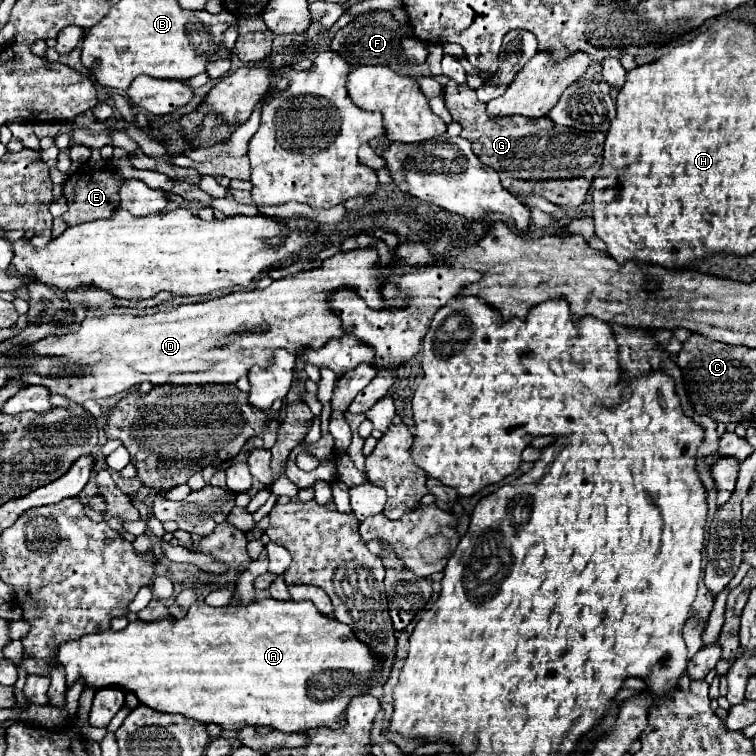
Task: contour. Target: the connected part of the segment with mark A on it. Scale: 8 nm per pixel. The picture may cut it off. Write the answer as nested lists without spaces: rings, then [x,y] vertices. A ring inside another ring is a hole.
[[[197,600],[181,620],[161,622],[129,622],[121,632],[105,630],[99,634],[83,636],[75,642],[59,646],[55,666],[63,666],[67,672],[67,688],[83,678],[85,688],[123,688],[133,692],[137,700],[157,712],[181,714],[185,718],[217,724],[223,730],[241,730],[243,726],[269,726],[281,732],[305,732],[311,728],[327,726],[341,728],[345,718],[347,700],[315,700],[307,684],[315,674],[345,670],[351,674],[369,674],[375,666],[375,656],[361,644],[351,628],[331,620],[317,612],[311,602],[279,602],[279,600],[255,600],[247,606],[213,608],[203,600]]]

